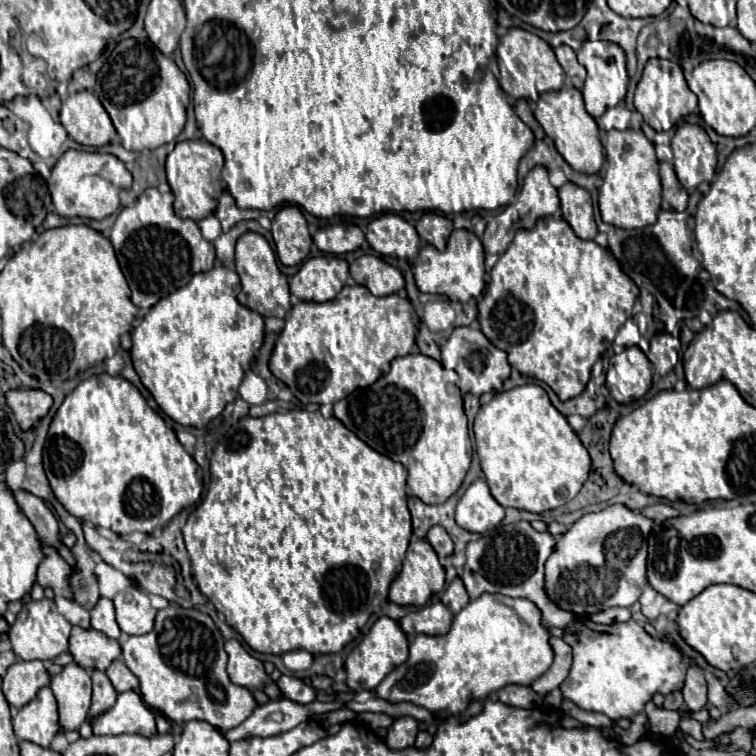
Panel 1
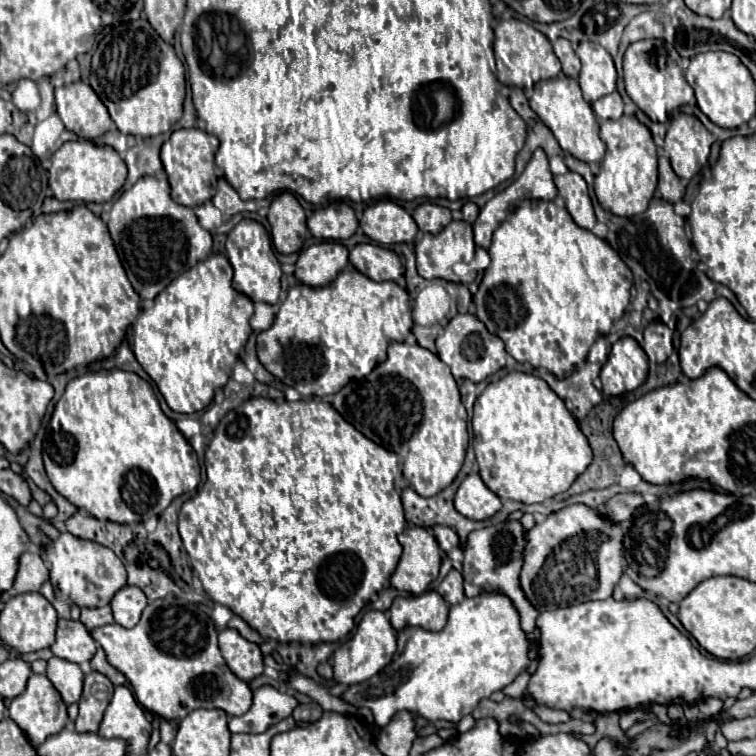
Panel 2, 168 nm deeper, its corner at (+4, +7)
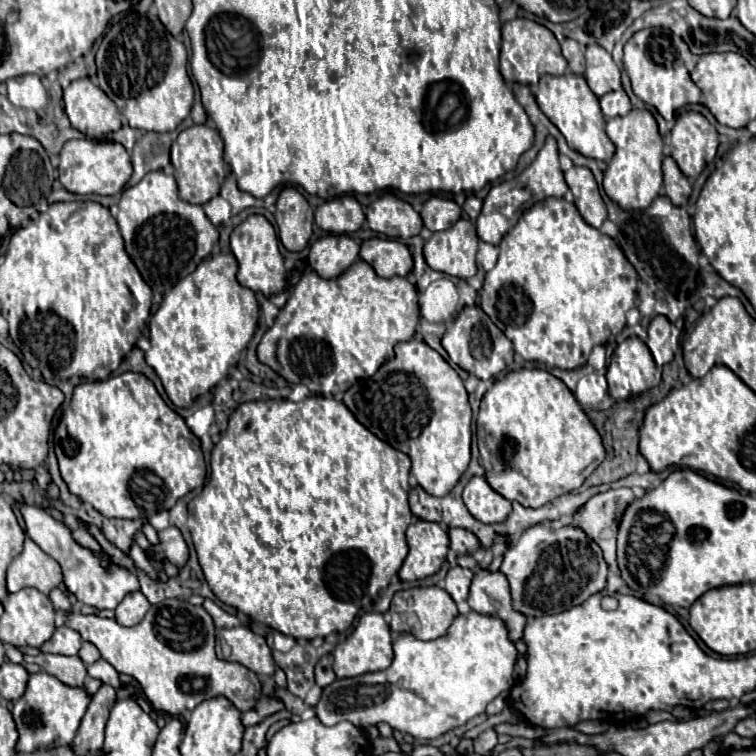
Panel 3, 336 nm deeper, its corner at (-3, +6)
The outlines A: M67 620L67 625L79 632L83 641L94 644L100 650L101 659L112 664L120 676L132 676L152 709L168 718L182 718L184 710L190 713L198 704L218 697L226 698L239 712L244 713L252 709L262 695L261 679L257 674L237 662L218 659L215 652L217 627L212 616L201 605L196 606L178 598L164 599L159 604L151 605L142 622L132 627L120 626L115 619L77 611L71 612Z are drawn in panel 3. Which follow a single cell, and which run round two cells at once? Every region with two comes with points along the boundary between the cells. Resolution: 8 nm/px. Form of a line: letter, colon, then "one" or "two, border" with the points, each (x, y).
A: one

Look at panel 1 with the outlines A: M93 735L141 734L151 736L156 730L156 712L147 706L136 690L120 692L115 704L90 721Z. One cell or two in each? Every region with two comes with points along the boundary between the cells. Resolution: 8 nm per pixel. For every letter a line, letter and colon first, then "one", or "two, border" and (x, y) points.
A: one

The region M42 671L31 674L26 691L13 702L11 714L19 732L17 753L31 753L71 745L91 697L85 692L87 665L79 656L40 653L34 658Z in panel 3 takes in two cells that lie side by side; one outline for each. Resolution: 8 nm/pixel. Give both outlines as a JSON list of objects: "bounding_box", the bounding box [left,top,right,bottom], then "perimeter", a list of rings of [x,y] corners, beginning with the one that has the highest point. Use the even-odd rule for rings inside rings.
[{"bounding_box":[34,653,88,688],"perimeter":[[[40,653],[34,658],[35,664],[47,674],[55,676],[60,682],[71,688],[83,688],[88,675],[87,665],[79,656]]]},{"bounding_box":[11,671,91,753],"perimeter":[[[40,671],[31,674],[26,691],[13,702],[11,714],[19,732],[17,753],[31,753],[51,747],[71,745],[91,697],[84,688],[71,688],[55,676]]]}]

